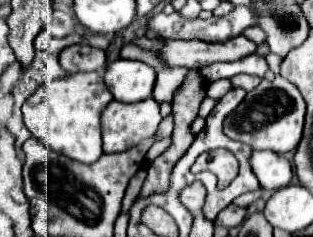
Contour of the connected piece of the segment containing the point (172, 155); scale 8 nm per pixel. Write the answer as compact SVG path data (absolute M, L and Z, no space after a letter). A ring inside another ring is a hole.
M190 69L188 77L184 79L182 87L180 87L180 93L174 95L174 101L172 101L172 113L174 113L174 133L172 133L172 145L168 151L164 151L158 159L158 177L168 177L168 183L170 183L170 173L174 169L174 165L178 163L178 159L186 153L186 149L192 145L194 141L194 135L190 133L190 123L196 119L198 115L198 107L202 103L202 99L206 97L206 83L204 79L200 77L200 71L198 69Z

